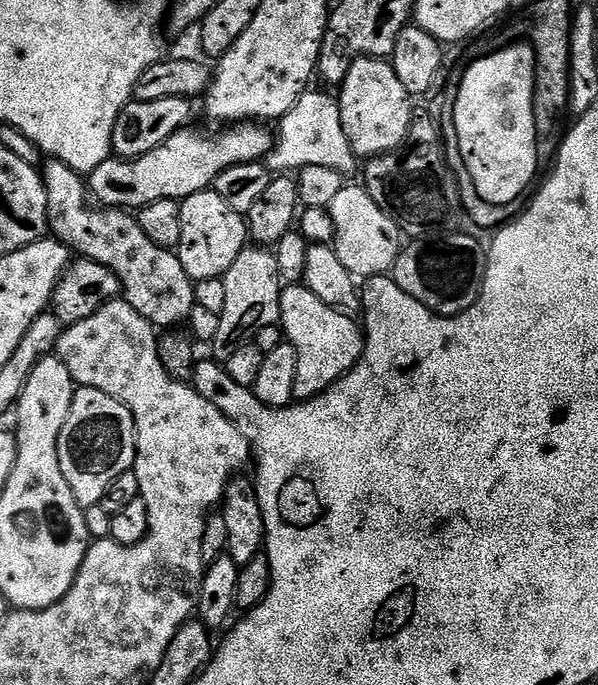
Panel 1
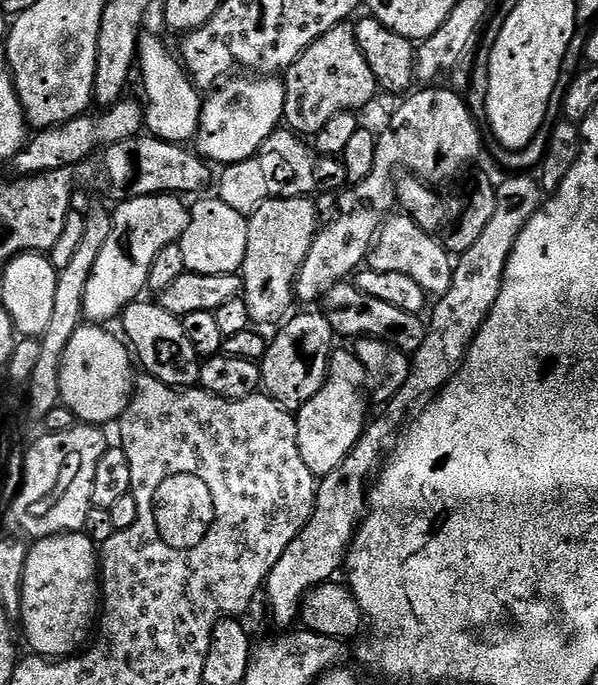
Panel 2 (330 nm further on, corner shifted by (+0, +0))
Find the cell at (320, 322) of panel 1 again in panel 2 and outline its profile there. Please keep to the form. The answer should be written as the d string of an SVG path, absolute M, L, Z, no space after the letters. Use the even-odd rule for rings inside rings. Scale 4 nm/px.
M337 347L328 360L328 373L322 390L318 390L318 394L314 394L314 398L295 413L298 454L302 454L302 462L310 466L316 477L322 478L330 474L330 470L338 470L338 466L342 466L344 459L356 449L370 416L368 408L370 397L366 391L366 370L362 370L362 362L358 362L347 347Z

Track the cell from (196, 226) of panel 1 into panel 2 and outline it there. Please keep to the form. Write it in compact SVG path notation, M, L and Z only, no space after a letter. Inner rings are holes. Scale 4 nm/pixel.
M215 195L207 196L197 199L197 204L193 203L189 207L188 225L178 241L182 259L186 261L184 270L194 274L239 273L246 258L248 217L238 214L238 210L226 206L226 202L222 202Z

